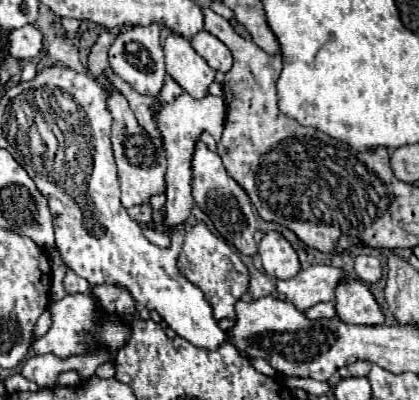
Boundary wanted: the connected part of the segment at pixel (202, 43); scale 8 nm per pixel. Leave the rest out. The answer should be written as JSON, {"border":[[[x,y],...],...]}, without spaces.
{"border":[[[201,30],[199,34],[195,34],[193,48],[207,60],[207,64],[213,70],[227,72],[231,68],[231,64],[233,64],[231,50],[227,50],[227,46],[223,42],[219,42],[219,38],[215,38],[213,34],[209,34],[205,30]]]}

